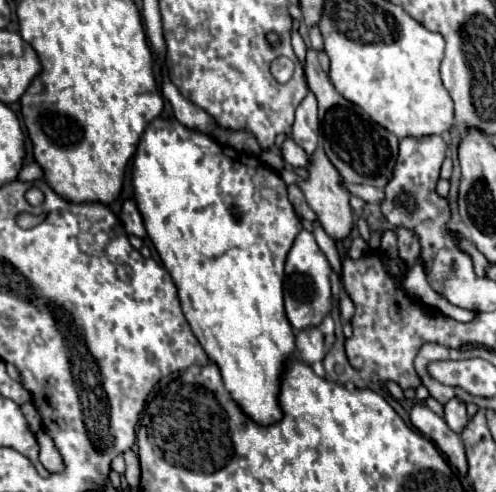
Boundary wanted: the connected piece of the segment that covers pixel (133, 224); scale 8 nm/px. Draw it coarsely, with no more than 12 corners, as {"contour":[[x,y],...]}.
{"contour":[[133,200],[121,210],[127,234],[145,238],[141,214]]}

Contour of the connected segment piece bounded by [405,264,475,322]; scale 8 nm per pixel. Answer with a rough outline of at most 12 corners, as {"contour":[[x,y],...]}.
{"contour":[[423,266],[407,270],[405,290],[443,314],[471,322],[475,312],[449,304],[429,286]]}

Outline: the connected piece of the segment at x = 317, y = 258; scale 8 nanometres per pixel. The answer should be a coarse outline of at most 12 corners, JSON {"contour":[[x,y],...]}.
{"contour":[[301,230],[285,264],[285,312],[295,330],[333,306],[331,266]]}

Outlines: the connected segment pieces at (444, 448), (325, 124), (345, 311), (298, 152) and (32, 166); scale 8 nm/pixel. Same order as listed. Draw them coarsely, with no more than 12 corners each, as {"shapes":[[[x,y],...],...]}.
{"shapes":[[[425,404],[411,410],[413,426],[467,476],[465,448]],[[307,50],[319,142],[349,184],[385,188],[397,136],[335,92]],[[341,290],[341,320],[349,322],[355,312],[353,302]],[[291,138],[281,144],[281,156],[293,168],[307,168],[309,154]],[[29,162],[21,168],[19,180],[41,180],[39,164]]]}

